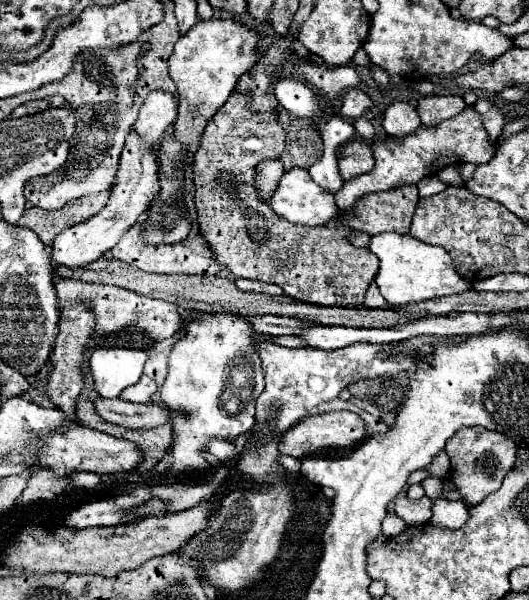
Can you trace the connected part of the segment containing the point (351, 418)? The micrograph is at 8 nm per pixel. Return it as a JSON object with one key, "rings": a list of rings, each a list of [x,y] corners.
{"rings":[[[335,411],[335,413],[327,413],[327,415],[305,417],[303,421],[299,421],[299,425],[293,425],[291,429],[287,429],[287,433],[283,433],[283,437],[279,441],[279,451],[283,451],[285,455],[291,455],[291,457],[305,457],[305,455],[313,455],[327,447],[353,449],[365,437],[367,437],[367,431],[363,427],[363,419],[359,419],[351,411]]]}

